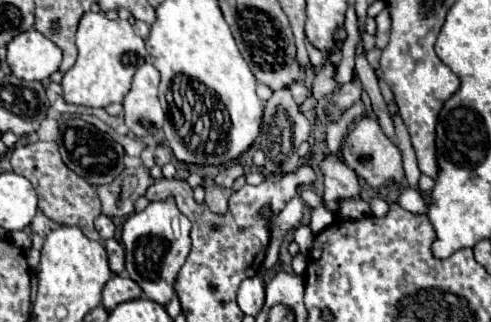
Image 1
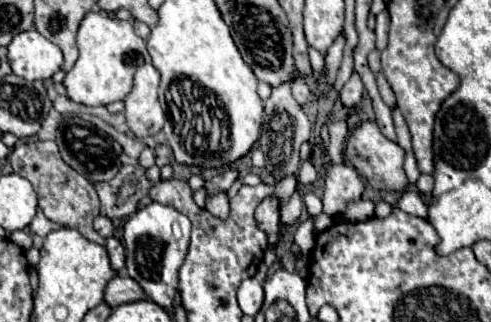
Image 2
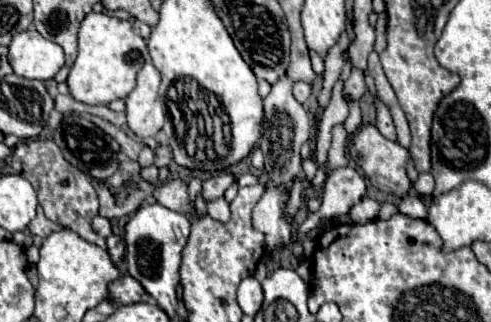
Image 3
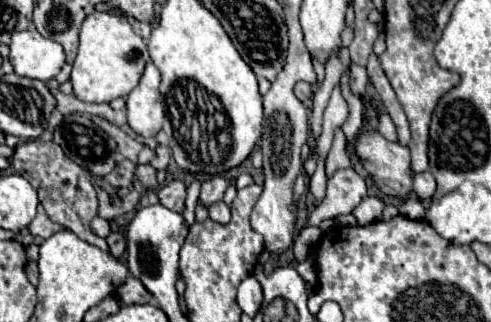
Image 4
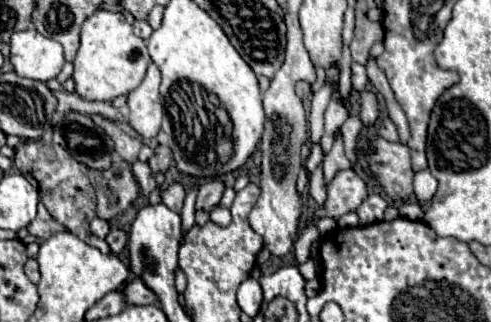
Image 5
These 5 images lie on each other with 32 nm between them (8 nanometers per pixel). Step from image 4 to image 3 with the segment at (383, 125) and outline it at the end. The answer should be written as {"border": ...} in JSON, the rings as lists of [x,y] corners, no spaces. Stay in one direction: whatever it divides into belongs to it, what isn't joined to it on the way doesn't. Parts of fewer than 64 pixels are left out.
{"border":[[[378,106],[376,116],[378,116],[376,126],[378,126],[380,134],[382,134],[384,138],[388,138],[388,140],[396,140],[396,128],[394,128],[394,124],[392,124],[392,116],[390,116],[388,108],[386,108],[386,106]]]}

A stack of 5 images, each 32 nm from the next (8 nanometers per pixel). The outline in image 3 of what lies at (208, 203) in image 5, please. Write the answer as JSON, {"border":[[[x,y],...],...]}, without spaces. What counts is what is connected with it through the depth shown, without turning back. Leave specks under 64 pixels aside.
{"border":[[[226,172],[218,174],[216,178],[212,176],[210,180],[206,180],[206,182],[202,184],[202,198],[204,198],[206,202],[222,198],[224,192],[226,192],[226,188],[228,188],[232,182],[234,182],[234,176],[232,176],[232,174],[226,174]]]}

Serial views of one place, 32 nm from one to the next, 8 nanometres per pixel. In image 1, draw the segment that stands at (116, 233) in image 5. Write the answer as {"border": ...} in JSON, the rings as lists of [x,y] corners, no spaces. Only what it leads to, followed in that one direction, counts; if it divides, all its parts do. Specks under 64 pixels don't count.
{"border":[[[110,238],[106,240],[106,252],[108,252],[108,260],[110,260],[110,270],[114,274],[122,274],[124,272],[124,246]]]}

